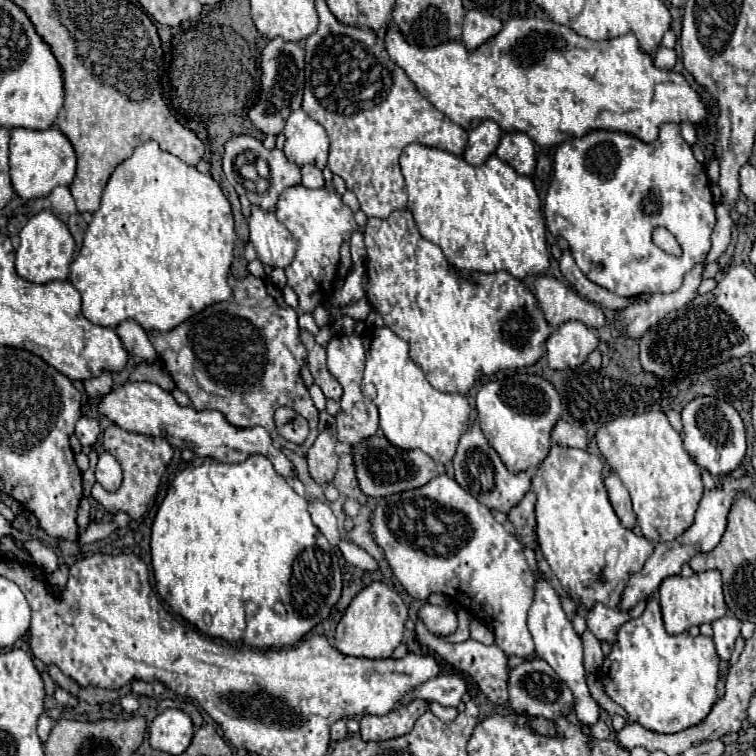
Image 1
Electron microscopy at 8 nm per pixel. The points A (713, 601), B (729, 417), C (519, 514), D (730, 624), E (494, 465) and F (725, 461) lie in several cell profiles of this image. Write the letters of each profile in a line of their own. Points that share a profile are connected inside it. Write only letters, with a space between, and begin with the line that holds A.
A
B F
C
D
E

